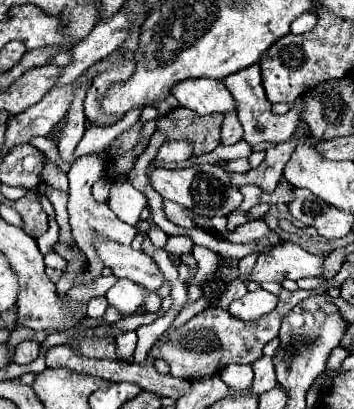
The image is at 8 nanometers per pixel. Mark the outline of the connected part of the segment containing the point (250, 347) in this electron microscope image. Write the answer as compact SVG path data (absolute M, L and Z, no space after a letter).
M318 286L316 290L296 290L296 292L282 290L278 294L280 296L278 306L268 316L262 316L252 322L244 322L220 308L206 308L204 312L190 318L184 326L170 332L168 342L160 344L158 348L152 348L150 352L154 354L154 358L162 358L168 362L172 376L184 378L184 380L200 380L204 376L212 376L212 374L220 372L226 364L232 364L232 362L234 364L252 364L254 360L258 360L262 356L264 344L278 336L284 314L288 314L300 300L306 300L314 292L326 294L328 286Z

